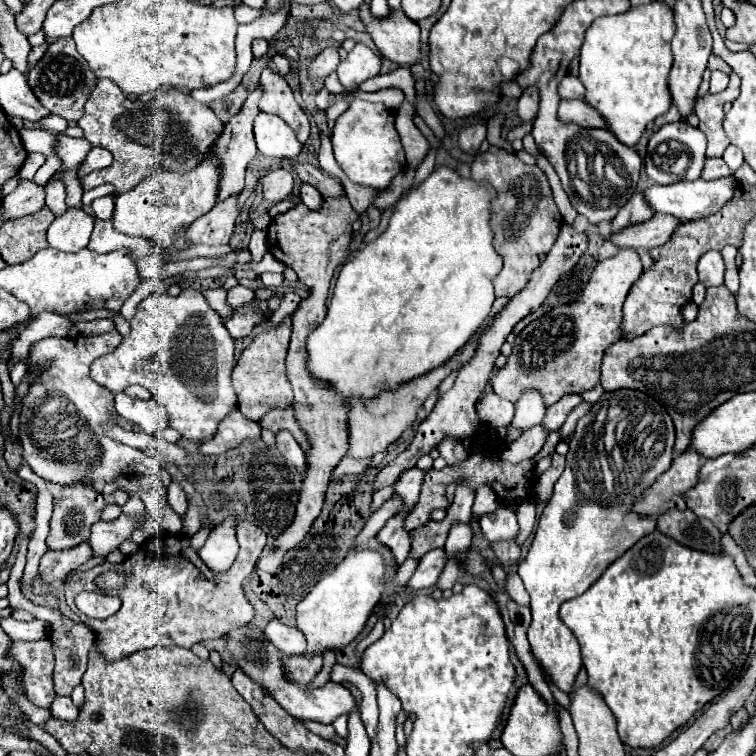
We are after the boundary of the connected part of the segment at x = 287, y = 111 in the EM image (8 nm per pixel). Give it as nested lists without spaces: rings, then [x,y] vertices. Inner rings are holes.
[[[264,68],[258,88],[262,90],[258,108],[262,112],[270,112],[270,114],[284,118],[286,124],[290,124],[292,130],[296,132],[298,140],[304,144],[310,134],[310,122],[308,122],[306,112],[294,100],[288,82],[280,74],[272,72],[270,68]]]

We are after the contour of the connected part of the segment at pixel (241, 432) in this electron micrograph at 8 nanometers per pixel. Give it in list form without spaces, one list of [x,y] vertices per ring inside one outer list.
[[[232,410],[218,426],[218,432],[212,440],[202,442],[198,446],[198,452],[204,456],[210,454],[224,454],[230,448],[236,448],[246,438],[260,436],[260,424],[244,418],[240,410]]]

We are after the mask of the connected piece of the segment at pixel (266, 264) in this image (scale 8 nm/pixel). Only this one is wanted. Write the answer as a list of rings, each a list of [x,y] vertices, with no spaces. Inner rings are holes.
[[[267,252],[259,263],[234,265],[235,269],[252,270],[254,273],[258,274],[258,276],[268,271],[283,274],[285,267],[286,266],[282,264],[282,262],[276,260],[271,252]]]

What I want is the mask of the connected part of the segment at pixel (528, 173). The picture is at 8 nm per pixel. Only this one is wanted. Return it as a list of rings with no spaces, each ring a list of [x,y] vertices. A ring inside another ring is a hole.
[[[490,146],[476,156],[472,162],[472,180],[490,182],[496,190],[496,200],[490,204],[490,226],[494,234],[494,250],[500,252],[504,268],[496,276],[494,292],[496,298],[504,296],[510,300],[526,288],[530,274],[540,266],[538,256],[554,246],[562,216],[554,204],[546,174],[538,166],[526,166],[518,156],[508,154],[498,146]]]

